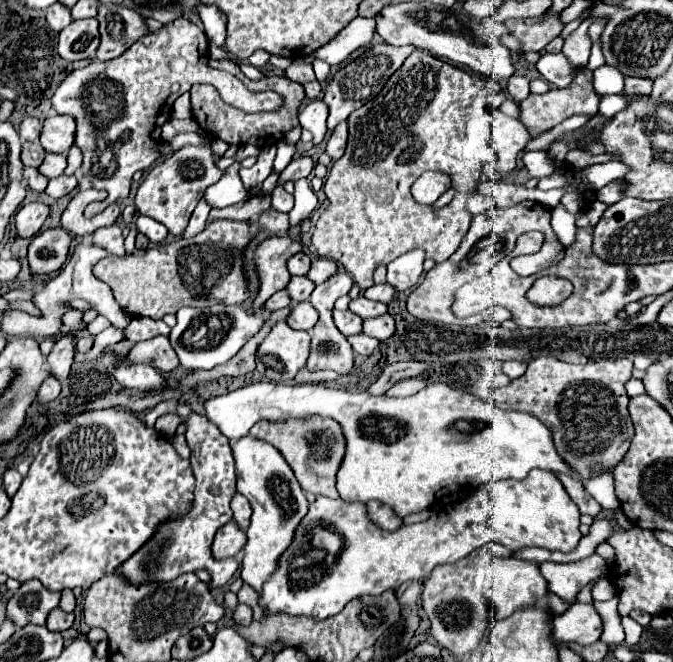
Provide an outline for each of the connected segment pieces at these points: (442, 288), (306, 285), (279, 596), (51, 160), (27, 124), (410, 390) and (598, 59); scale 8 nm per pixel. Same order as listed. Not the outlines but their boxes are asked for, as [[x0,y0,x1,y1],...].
[[407,202,565,326],[287,276,315,304],[259,470,583,620],[39,154,67,178],[19,118,41,140],[385,378,425,396],[587,42,605,70]]

